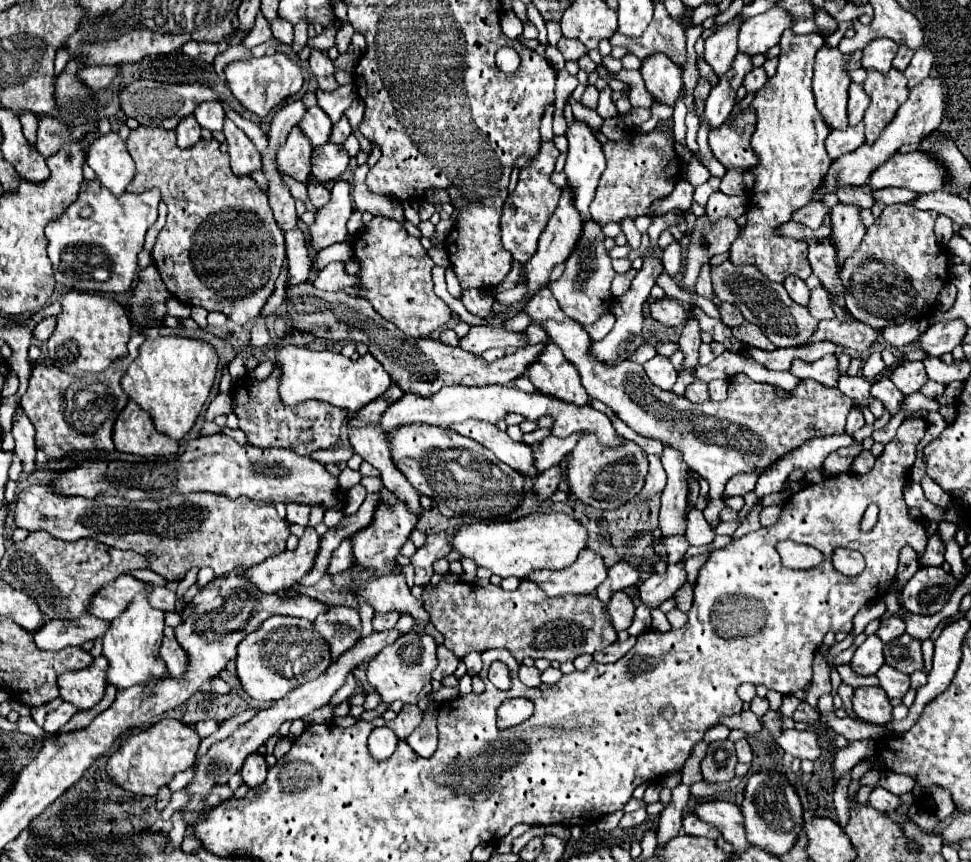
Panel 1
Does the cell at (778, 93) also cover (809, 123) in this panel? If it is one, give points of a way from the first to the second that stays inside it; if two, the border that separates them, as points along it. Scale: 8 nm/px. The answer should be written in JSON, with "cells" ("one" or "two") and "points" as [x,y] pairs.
{"cells":"one","points":[[786,91]]}

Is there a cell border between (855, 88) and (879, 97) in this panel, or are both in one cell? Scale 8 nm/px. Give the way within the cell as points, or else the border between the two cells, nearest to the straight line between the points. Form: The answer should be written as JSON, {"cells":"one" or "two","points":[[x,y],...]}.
{"cells":"two","points":[[863,85],[864,91],[866,91],[866,93],[870,96],[870,104],[868,105],[866,112],[864,113],[863,122]]}

